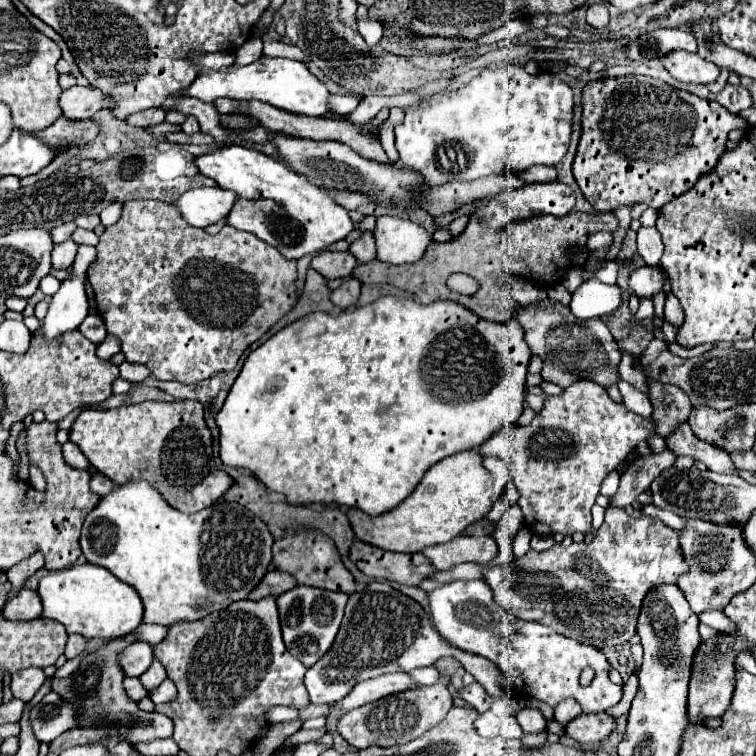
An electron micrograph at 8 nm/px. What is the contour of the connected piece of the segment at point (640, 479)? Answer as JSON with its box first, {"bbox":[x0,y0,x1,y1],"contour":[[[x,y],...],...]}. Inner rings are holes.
{"bbox":[609,450,675,508],"contour":[[[665,450],[661,454],[651,454],[647,458],[637,458],[623,474],[621,474],[621,484],[617,494],[611,498],[609,506],[615,508],[625,508],[637,500],[639,494],[643,494],[649,484],[665,470],[671,468],[675,462],[673,452]]]}

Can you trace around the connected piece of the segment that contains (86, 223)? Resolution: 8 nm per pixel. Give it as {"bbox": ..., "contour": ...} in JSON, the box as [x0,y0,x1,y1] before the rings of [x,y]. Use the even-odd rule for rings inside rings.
{"bbox":[75,214,99,230],"contour":[[[81,214],[75,218],[75,224],[79,228],[87,228],[87,230],[93,230],[97,224],[99,224],[99,216],[97,214]]]}

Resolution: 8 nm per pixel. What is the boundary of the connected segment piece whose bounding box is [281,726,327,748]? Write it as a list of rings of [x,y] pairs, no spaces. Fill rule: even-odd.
[[[326,726],[321,730],[304,730],[300,729],[295,734],[287,738],[281,748],[291,748],[301,743],[316,741],[326,733]]]

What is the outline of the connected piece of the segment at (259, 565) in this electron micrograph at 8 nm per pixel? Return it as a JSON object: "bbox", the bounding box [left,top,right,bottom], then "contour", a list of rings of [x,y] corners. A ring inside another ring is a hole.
{"bbox":[81,480,273,626],"contour":[[[139,480],[139,482],[127,482],[119,488],[115,488],[109,496],[101,498],[97,508],[85,518],[85,524],[83,524],[83,532],[81,532],[81,548],[83,548],[83,556],[91,562],[91,564],[97,564],[97,566],[105,566],[109,572],[113,572],[121,582],[129,584],[131,588],[137,590],[139,598],[143,600],[143,622],[145,624],[161,624],[161,626],[173,626],[177,622],[193,622],[193,620],[201,620],[213,612],[219,612],[219,610],[225,610],[231,602],[237,602],[237,600],[247,600],[249,592],[263,580],[261,576],[265,576],[265,572],[269,570],[271,566],[271,546],[273,546],[273,536],[269,532],[269,528],[261,522],[261,518],[257,518],[251,510],[247,510],[245,506],[237,504],[237,502],[231,502],[231,510],[229,510],[229,504],[227,502],[217,502],[217,506],[209,506],[193,516],[189,514],[183,514],[183,512],[177,512],[175,508],[171,508],[161,494],[157,494],[157,490],[153,486],[149,486],[145,480]]]}

